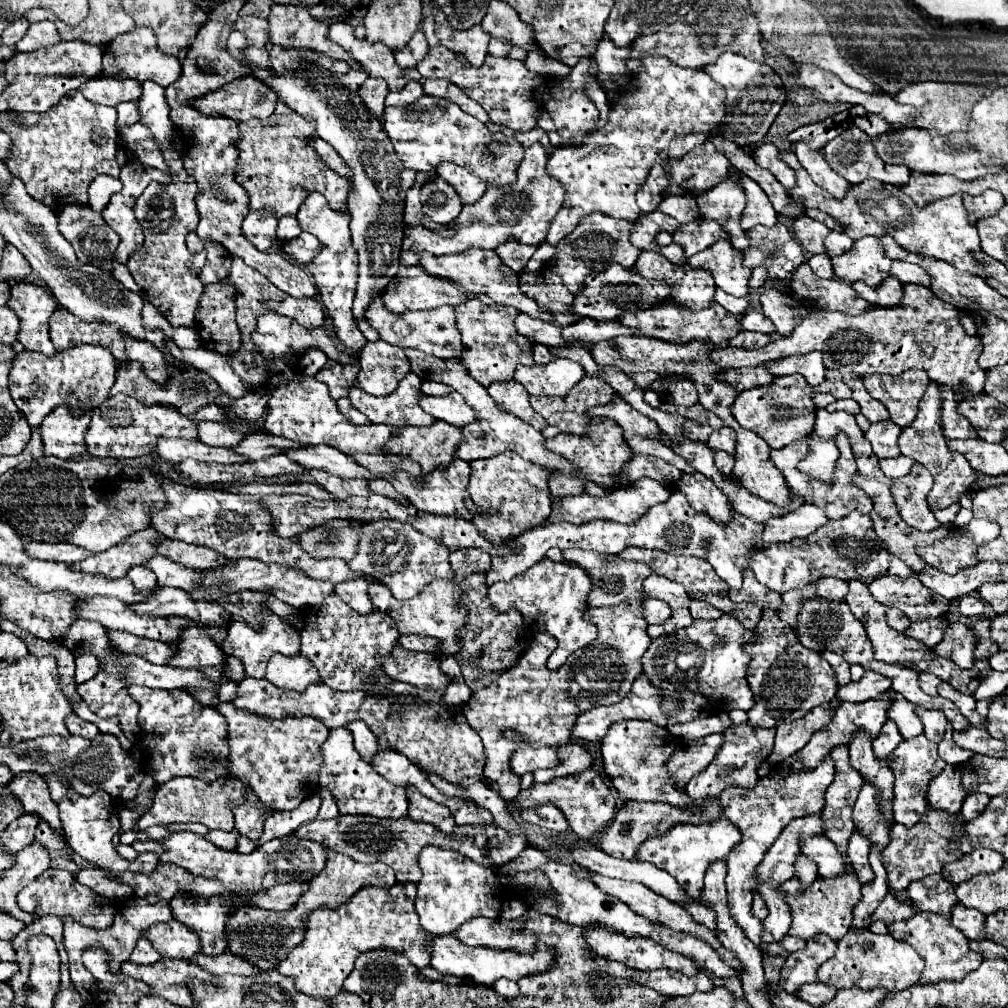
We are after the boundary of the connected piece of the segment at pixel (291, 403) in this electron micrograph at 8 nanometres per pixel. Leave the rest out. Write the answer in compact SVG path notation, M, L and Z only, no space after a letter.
M297 374L291 382L281 384L271 390L263 426L269 434L285 436L299 444L329 444L329 446L345 452L359 466L367 468L373 474L373 478L369 480L369 488L373 494L393 498L401 504L409 504L409 500L393 488L393 484L387 480L387 476L395 476L397 472L407 472L417 480L425 478L423 470L419 468L419 464L413 458L409 458L409 456L403 458L399 454L385 454L385 444L395 436L395 432L399 428L389 426L389 424L367 424L367 426L351 424L349 420L343 418L343 414L339 414L337 404L329 398L327 386L309 374Z

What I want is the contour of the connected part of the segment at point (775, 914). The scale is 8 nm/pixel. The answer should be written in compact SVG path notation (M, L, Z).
M761 884L759 886L759 894L763 896L763 900L767 902L769 908L769 916L763 920L765 924L765 934L767 940L779 940L787 934L789 926L791 926L791 908L785 902L785 892L779 890L777 886L771 884Z

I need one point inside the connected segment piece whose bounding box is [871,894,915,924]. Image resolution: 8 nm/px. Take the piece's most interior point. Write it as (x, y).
(889, 910)

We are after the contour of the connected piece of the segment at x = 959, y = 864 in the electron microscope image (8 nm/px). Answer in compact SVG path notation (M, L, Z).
M975 850L971 854L965 854L961 860L955 860L943 868L943 878L951 884L959 884L965 880L971 880L977 874L991 874L997 872L1005 864L1005 858L999 852L991 850Z

